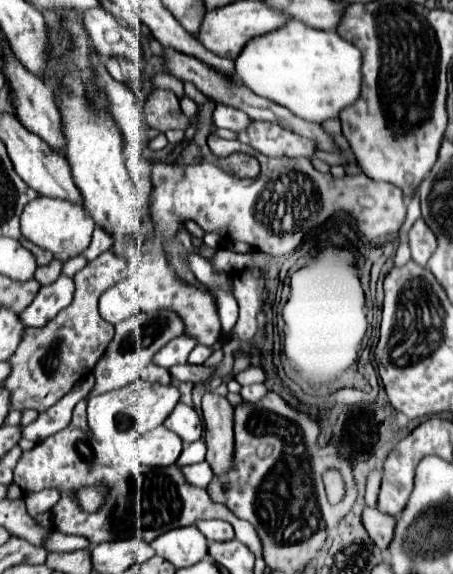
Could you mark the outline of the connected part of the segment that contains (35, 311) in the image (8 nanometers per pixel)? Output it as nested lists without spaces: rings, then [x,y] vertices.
[[[59,276],[55,280],[55,284],[49,284],[47,288],[41,288],[35,296],[35,300],[23,310],[19,312],[19,320],[25,326],[43,326],[47,324],[61,308],[65,308],[65,304],[71,302],[73,298],[73,278],[67,276]]]

